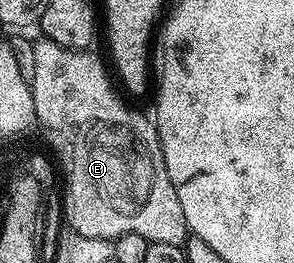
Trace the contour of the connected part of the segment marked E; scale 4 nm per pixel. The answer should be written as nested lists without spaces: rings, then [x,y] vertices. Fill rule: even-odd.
[[[41,38],[35,43],[35,78],[31,81],[33,90],[33,115],[45,116],[53,128],[61,128],[69,140],[73,140],[73,192],[64,189],[63,216],[67,224],[73,227],[72,231],[83,238],[103,238],[114,241],[123,234],[143,234],[151,242],[171,242],[172,244],[184,245],[187,239],[187,225],[185,215],[179,206],[179,198],[171,178],[167,174],[167,166],[163,158],[161,140],[157,136],[157,129],[154,121],[149,120],[141,112],[136,112],[133,108],[128,108],[123,101],[117,97],[117,92],[113,89],[113,84],[109,81],[109,76],[105,73],[105,64],[97,56],[92,56],[92,51],[78,50],[76,48],[60,48],[58,44],[52,44],[50,40]]]

